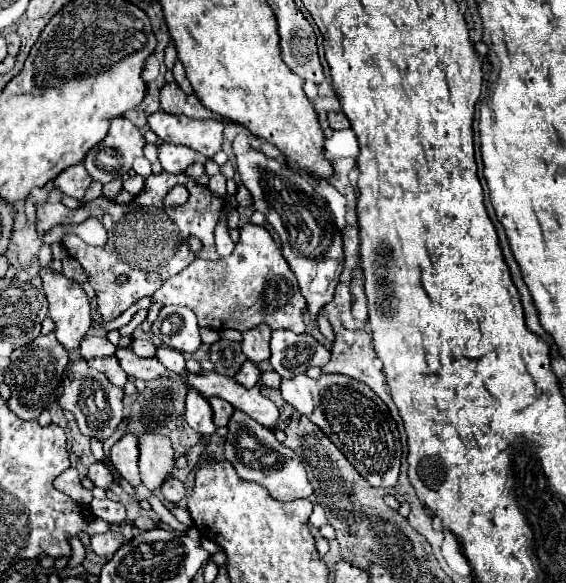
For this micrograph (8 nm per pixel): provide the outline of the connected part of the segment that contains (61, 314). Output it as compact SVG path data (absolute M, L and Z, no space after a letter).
M43 245L37 253L37 259L41 263L41 279L43 279L43 289L45 289L45 295L47 295L47 301L49 301L49 317L53 319L55 323L55 335L57 335L57 341L65 347L65 351L75 351L79 349L79 343L81 339L87 335L89 327L91 327L91 317L89 317L89 299L87 295L83 293L83 289L67 279L63 273L53 273L49 271L49 263L51 263L51 247L49 245Z

